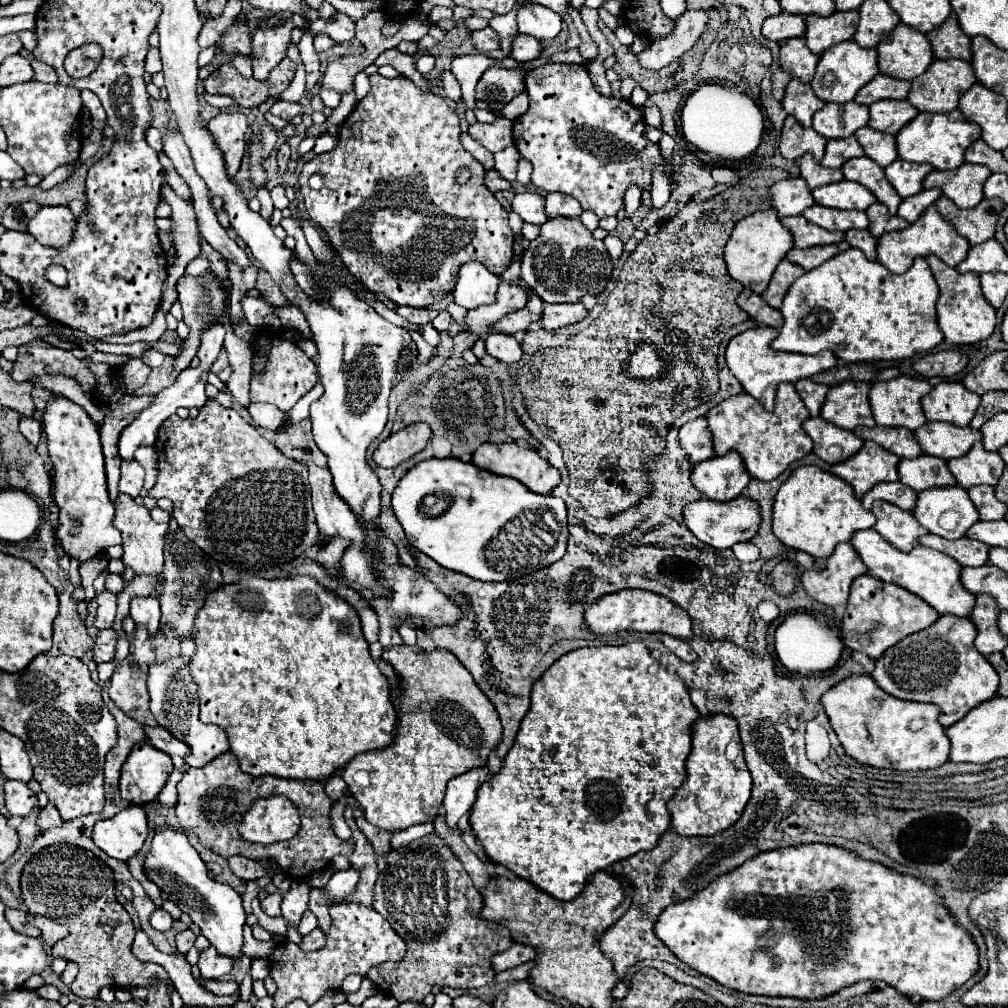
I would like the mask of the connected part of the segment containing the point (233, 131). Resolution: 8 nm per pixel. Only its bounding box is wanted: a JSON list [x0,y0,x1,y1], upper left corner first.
[209,113,247,177]

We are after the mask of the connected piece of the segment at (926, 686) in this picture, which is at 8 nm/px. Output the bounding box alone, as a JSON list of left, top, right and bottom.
[871,615,997,727]

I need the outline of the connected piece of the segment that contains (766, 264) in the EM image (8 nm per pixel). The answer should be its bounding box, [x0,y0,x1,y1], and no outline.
[725,211,793,293]

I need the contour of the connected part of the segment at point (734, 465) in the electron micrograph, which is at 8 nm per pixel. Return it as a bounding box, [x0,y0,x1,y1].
[691,451,751,503]

